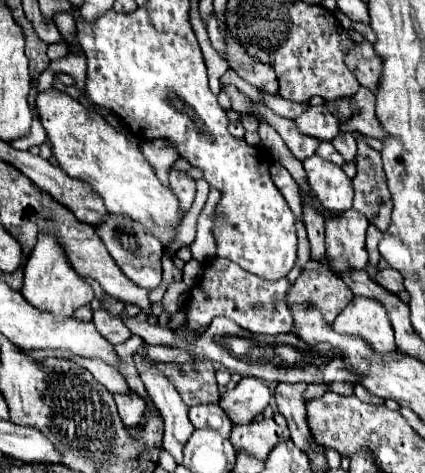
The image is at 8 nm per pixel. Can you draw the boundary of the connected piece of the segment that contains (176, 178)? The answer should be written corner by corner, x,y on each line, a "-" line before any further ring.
171,172
169,174
169,188
175,192
179,200
179,208
187,212
195,200
195,180
185,176
185,172

